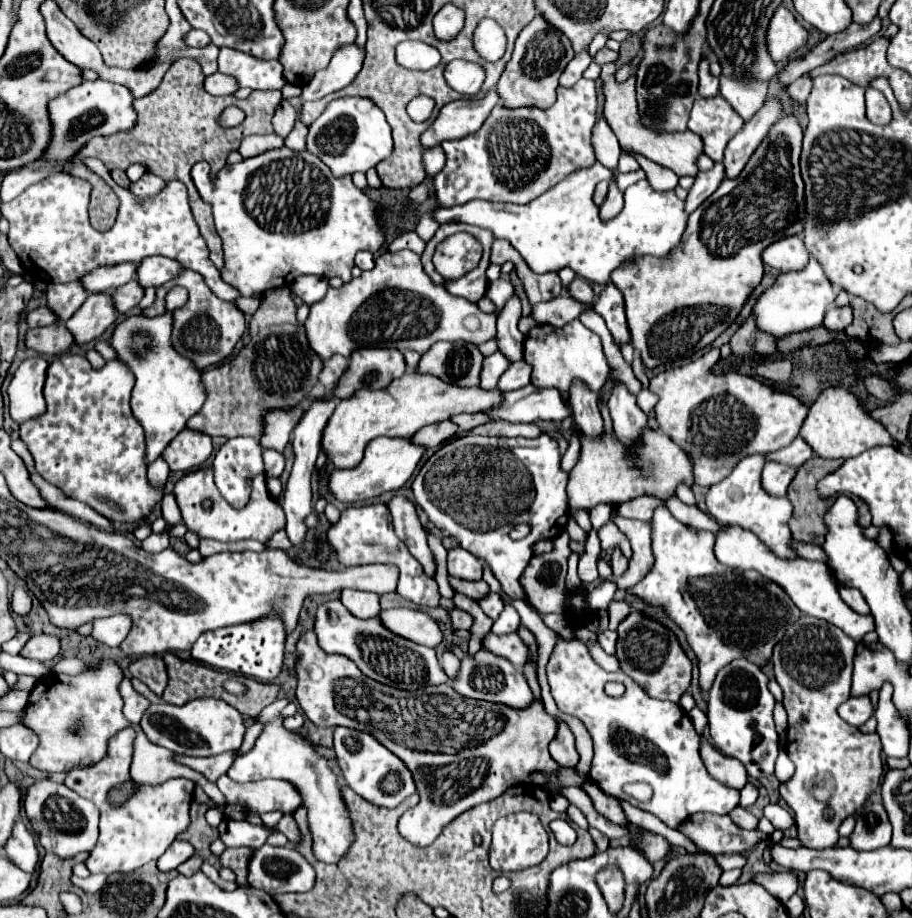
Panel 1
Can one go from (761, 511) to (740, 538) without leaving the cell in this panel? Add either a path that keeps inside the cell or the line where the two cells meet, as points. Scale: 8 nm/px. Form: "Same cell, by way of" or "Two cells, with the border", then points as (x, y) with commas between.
Two cells, with the border (723, 526), (736, 525), (752, 531), (779, 557), (794, 559), (796, 556)

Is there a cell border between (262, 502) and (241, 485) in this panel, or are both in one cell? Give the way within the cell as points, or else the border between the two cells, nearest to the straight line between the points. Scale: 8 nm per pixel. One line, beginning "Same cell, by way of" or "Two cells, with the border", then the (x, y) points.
Two cells, with the border (214, 481), (220, 493), (220, 498), (223, 498), (233, 507), (241, 508), (249, 500), (253, 477), (264, 472)

